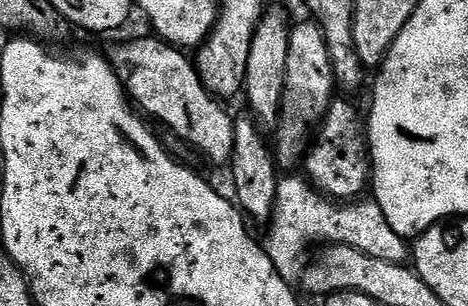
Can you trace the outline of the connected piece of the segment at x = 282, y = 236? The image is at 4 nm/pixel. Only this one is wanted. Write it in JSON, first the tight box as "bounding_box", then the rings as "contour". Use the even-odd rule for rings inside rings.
{"bounding_box":[265,174,408,286],"contour":[[[295,174],[284,175],[277,186],[275,209],[271,211],[269,223],[266,225],[267,240],[265,239],[267,256],[284,282],[295,286],[302,281],[311,240],[343,242],[348,239],[347,231],[350,228],[359,228],[357,246],[365,254],[394,264],[402,264],[408,259],[408,241],[397,234],[393,226],[389,226],[385,214],[381,214],[381,206],[374,198],[363,198],[358,202],[336,202],[330,196],[317,191],[310,180],[302,175],[291,175]]]}

